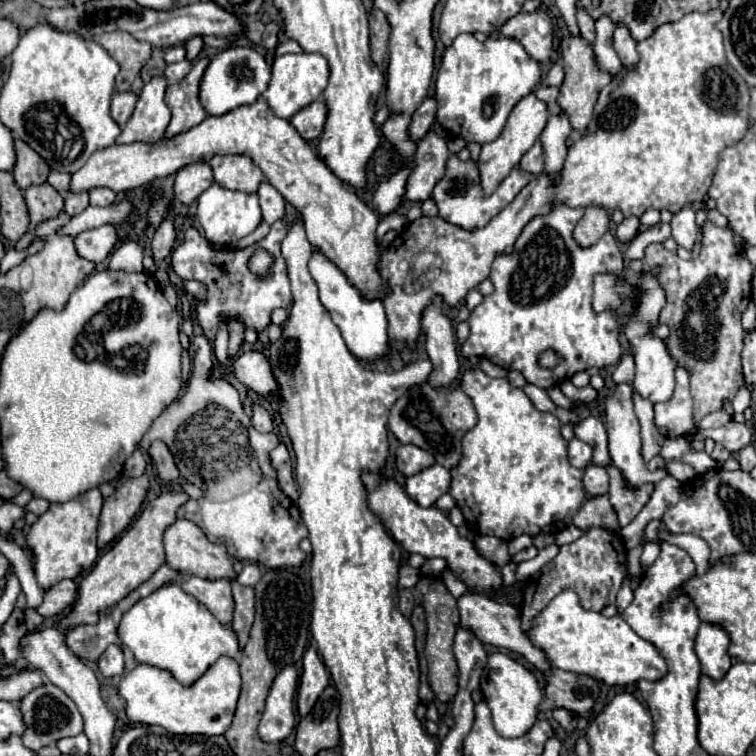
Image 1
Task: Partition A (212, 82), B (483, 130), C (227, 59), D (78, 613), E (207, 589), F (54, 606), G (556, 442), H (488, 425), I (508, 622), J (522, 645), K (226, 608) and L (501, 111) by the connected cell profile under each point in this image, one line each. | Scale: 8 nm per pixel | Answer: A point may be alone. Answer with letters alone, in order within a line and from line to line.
A C
B L
D
E K
F
G H
I J

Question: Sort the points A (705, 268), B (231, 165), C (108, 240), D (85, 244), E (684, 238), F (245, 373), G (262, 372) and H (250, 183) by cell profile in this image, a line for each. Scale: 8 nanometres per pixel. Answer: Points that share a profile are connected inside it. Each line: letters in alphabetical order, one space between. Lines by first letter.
A
B H
C D
E
F G

